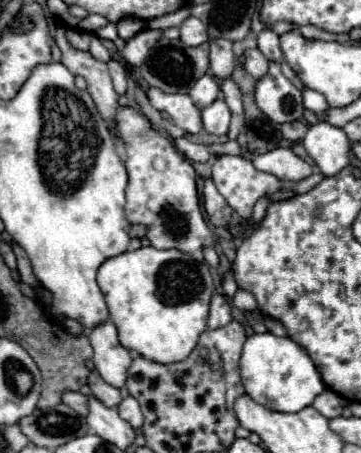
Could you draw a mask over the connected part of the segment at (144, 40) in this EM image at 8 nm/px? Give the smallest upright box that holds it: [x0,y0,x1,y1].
[121,29,163,67]

